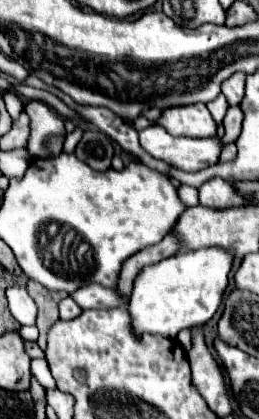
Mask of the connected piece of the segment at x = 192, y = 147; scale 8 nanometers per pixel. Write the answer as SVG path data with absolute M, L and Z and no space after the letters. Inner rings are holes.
M158 125L140 131L140 145L152 157L162 159L182 171L198 171L208 165L216 165L222 151L222 143L218 139L172 137Z

